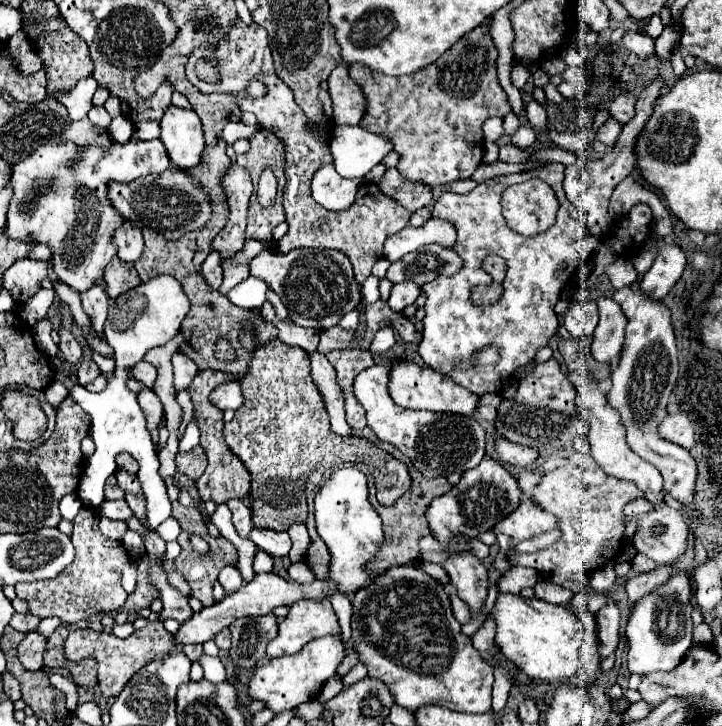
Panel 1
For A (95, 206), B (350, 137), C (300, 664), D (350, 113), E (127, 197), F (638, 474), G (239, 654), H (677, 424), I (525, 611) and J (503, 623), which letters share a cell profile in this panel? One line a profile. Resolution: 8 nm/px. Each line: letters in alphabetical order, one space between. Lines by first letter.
A
B
C
D
E
F
G
H
I J

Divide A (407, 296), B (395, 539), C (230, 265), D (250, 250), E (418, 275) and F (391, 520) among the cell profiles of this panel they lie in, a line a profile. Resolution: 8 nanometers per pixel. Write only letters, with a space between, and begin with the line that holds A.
A
B F
C D
E

